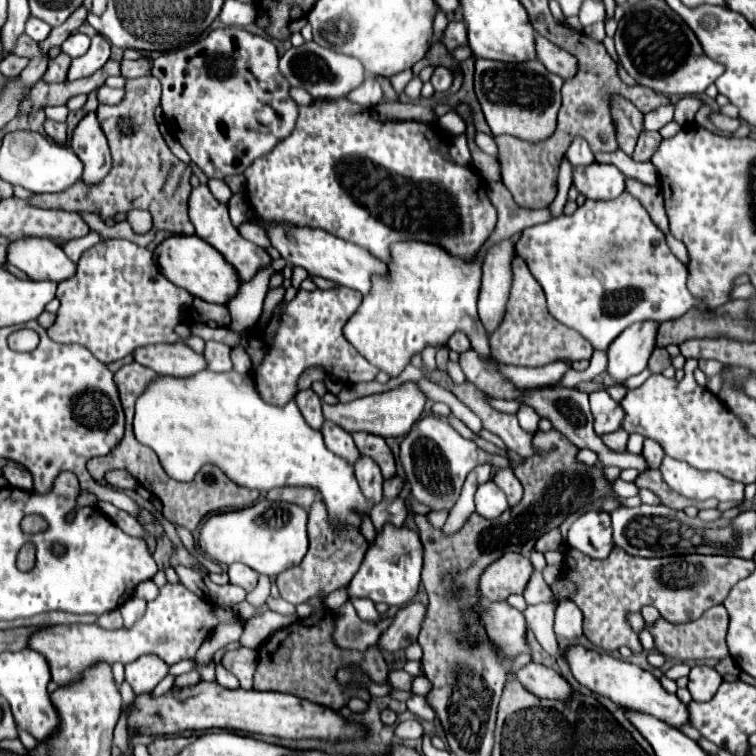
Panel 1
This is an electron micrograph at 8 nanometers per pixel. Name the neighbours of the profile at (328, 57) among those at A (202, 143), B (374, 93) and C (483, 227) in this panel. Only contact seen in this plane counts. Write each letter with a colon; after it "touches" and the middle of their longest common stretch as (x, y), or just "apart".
A: touches (283, 73)
B: touches (357, 87)
C: touches (329, 99)

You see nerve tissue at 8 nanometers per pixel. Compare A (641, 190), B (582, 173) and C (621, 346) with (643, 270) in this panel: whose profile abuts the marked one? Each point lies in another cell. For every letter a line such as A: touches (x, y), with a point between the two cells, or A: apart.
A: touches (645, 211)
B: touches (606, 199)
C: touches (630, 326)

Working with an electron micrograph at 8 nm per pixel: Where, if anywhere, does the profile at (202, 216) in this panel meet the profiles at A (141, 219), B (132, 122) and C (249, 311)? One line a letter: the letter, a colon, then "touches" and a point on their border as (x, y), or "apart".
A: apart
B: touches (188, 212)
C: touches (256, 273)

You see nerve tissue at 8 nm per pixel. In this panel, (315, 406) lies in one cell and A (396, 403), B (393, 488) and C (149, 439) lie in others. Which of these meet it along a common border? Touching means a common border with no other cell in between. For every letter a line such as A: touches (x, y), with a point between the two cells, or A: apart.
A: touches (322, 412)
B: apart
C: touches (303, 417)

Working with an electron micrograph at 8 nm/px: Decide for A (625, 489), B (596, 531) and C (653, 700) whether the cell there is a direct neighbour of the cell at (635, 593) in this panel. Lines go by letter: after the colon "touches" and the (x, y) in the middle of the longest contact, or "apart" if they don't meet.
A: apart
B: touches (589, 556)
C: touches (605, 651)

